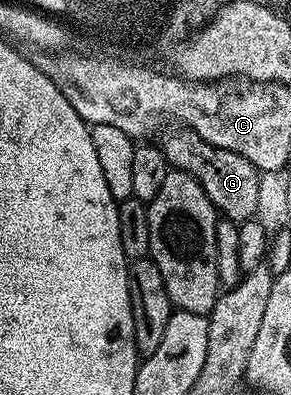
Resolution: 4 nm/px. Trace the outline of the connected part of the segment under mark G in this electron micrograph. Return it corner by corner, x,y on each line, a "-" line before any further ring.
185,127
177,130
164,144
167,162
173,168
182,169
192,175
204,187
208,199
214,208
227,221
241,223
249,221
258,209
258,200
262,197
262,185
258,182
260,170
244,155
236,155
232,151
217,149
212,143
200,139
191,129

